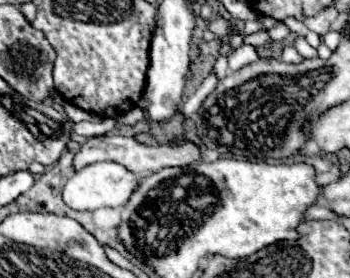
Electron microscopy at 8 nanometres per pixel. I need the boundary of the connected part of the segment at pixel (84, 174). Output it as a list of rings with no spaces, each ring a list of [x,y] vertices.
[[[111,161],[95,163],[95,165],[87,165],[73,173],[73,177],[63,187],[63,201],[71,209],[79,209],[79,211],[93,211],[93,209],[101,209],[101,207],[119,207],[119,205],[127,203],[127,199],[137,189],[137,185],[139,185],[137,177],[123,165],[111,163]]]

